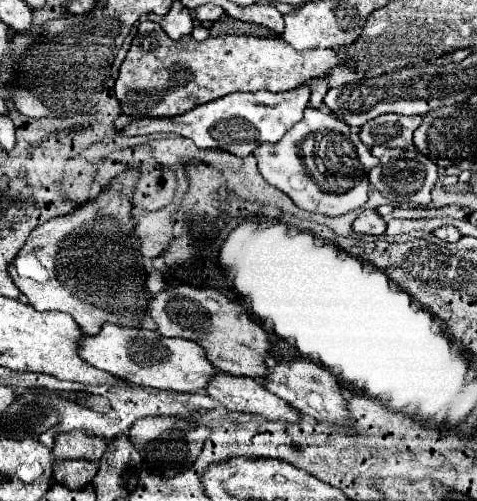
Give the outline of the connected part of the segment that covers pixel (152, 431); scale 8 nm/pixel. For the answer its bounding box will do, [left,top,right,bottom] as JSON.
[130,417,208,477]

